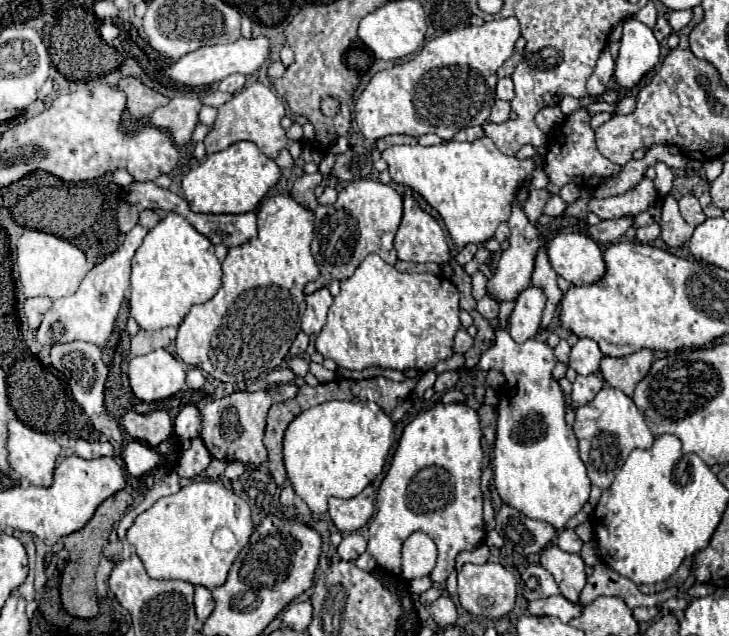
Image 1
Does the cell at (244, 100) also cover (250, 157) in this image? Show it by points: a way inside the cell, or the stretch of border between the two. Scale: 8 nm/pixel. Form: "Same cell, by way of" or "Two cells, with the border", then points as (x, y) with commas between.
Two cells, with the border (207, 155), (226, 150), (228, 146), (236, 142), (250, 141), (254, 142), (260, 149), (260, 152), (266, 154), (268, 158), (275, 159)

